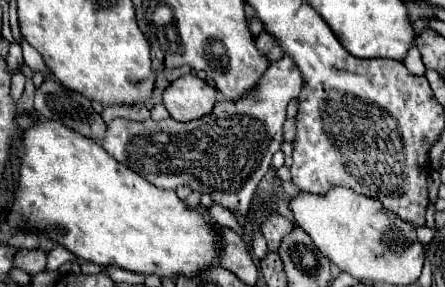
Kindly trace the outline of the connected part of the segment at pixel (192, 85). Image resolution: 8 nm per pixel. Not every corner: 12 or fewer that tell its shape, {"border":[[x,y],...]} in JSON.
{"border":[[195,74],[171,82],[163,106],[177,122],[211,112],[217,90]]}

